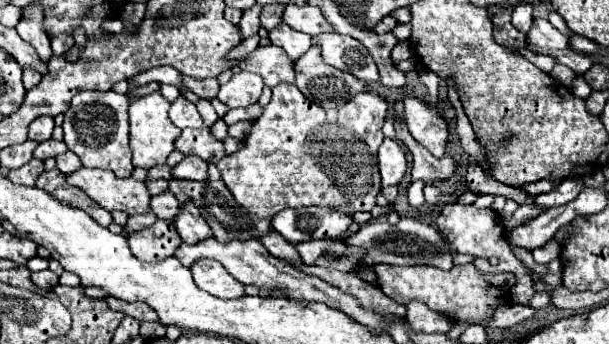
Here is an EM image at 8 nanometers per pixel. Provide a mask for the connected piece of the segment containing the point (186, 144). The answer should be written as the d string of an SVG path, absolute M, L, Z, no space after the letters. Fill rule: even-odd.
M201 127L201 129L187 129L181 133L181 137L177 139L175 147L183 153L183 155L195 155L201 157L209 163L217 163L225 151L223 151L223 141L215 139L209 131L209 127Z

